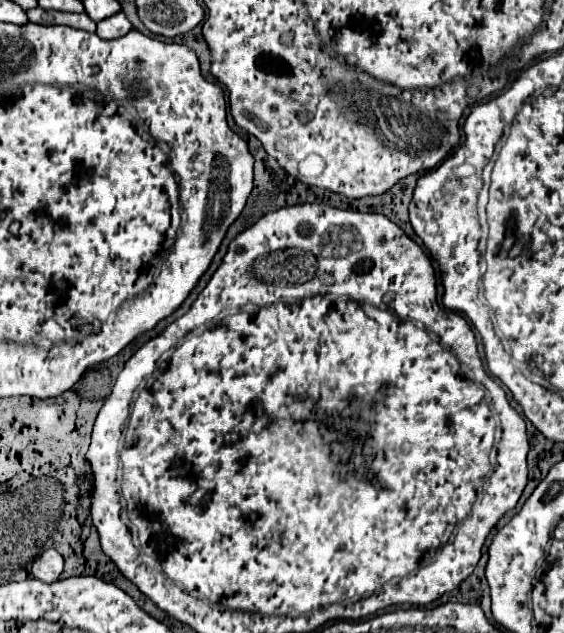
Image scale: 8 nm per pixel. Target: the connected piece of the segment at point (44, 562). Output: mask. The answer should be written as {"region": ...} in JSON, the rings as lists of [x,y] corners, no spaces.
{"region":[[[48,549],[44,551],[32,565],[32,575],[40,581],[46,581],[46,583],[52,583],[60,577],[62,573],[62,567],[64,567],[64,557],[56,551],[56,549]]]}

